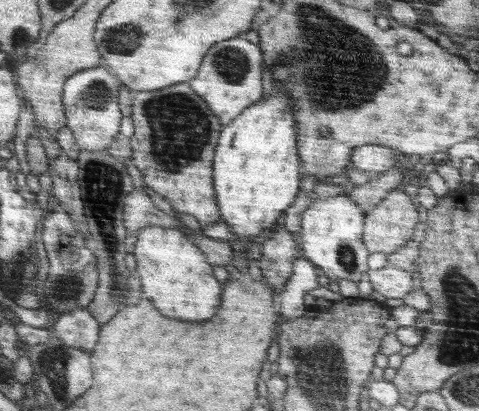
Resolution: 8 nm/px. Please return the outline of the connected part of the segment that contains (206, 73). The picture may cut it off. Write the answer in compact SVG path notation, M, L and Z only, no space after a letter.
M242 36L235 39L214 44L207 50L203 58L201 69L189 82L190 87L201 96L205 103L209 104L211 111L219 123L226 127L233 122L243 111L259 102L263 95L263 83L261 83L261 51L257 45L249 43Z

